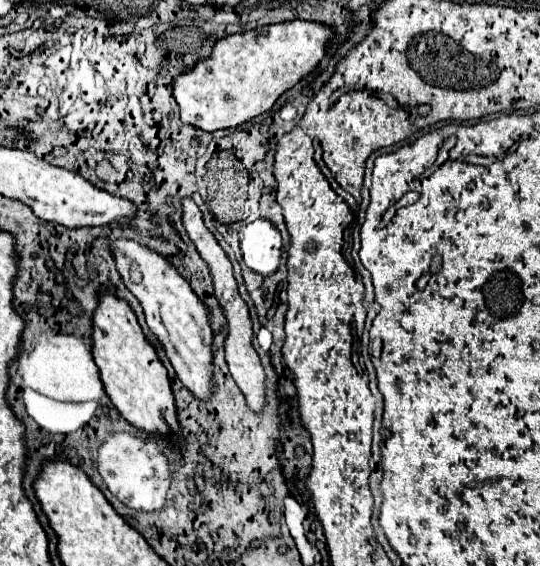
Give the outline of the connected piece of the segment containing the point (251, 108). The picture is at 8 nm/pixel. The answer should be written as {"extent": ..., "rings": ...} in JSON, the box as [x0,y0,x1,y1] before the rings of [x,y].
{"extent":[174,21,334,131],"rings":[[[284,21],[220,39],[208,59],[174,83],[180,119],[202,131],[238,127],[272,109],[276,99],[312,73],[326,57],[334,29],[316,21]]]}

